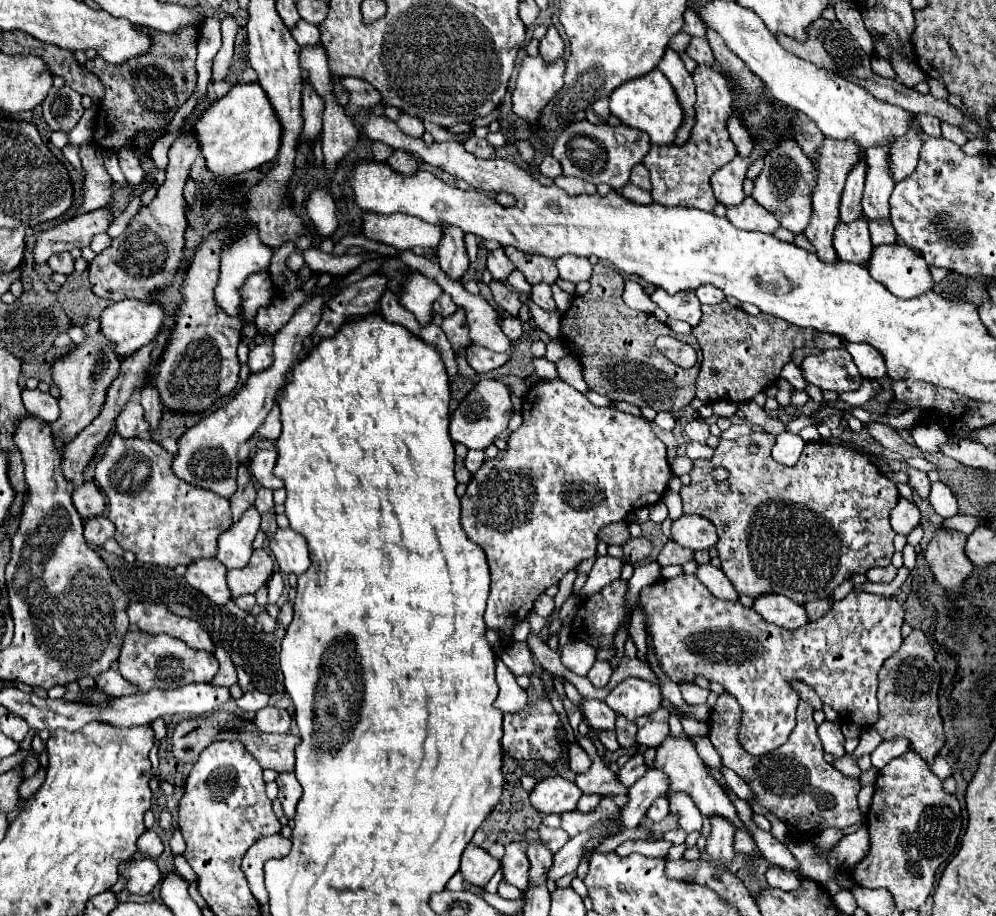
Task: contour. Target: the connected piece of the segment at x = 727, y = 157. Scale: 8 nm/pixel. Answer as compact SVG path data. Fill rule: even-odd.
M699 64L691 76L697 90L697 104L695 104L697 122L693 126L689 140L681 148L673 148L673 144L669 146L652 144L643 164L651 172L651 184L653 184L651 194L657 204L687 206L687 208L713 212L717 200L713 196L709 178L717 168L731 162L737 154L735 144L731 142L727 132L727 122L733 114L733 106L729 104L729 84L721 80L721 72L717 72L717 68Z

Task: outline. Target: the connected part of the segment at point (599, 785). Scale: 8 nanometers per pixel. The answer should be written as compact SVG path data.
M574 730L574 732L579 744L587 752L593 763L593 766L589 768L589 772L579 774L575 778L575 784L585 794L601 794L601 796L605 796L605 794L625 794L627 786L623 786L621 780L617 778L617 774L611 772L609 766L601 760L590 739L581 736L577 730Z

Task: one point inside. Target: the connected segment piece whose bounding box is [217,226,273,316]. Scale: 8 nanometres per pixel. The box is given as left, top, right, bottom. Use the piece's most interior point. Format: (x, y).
(246, 255)

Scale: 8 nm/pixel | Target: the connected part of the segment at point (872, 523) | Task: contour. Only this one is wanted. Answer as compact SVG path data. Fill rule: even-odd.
M753 432L749 436L739 436L735 440L723 440L721 438L711 460L695 460L695 468L691 472L691 484L681 488L681 492L679 492L681 500L683 500L683 514L699 514L699 516L703 516L715 524L717 534L719 534L717 552L719 552L719 560L721 560L721 570L733 582L733 588L737 588L739 594L747 594L753 598L753 596L761 596L765 592L773 592L773 594L783 594L797 604L805 604L805 602L817 600L817 598L831 598L833 590L841 582L849 580L853 574L865 574L869 568L891 564L891 556L895 552L893 550L895 532L889 524L889 512L891 512L891 508L895 508L895 504L899 500L899 492L897 492L897 486L887 476L883 476L875 464L871 464L865 456L861 456L849 448L831 446L831 444L823 444L823 442L807 442L799 462L793 468L789 468L789 466L781 466L779 462L775 462L771 458L771 448L773 448L773 436L767 432ZM751 442L755 442L759 446L757 454L747 452L747 444L751 444ZM715 466L723 466L731 472L731 476L723 484L717 484L711 476L711 470Z

